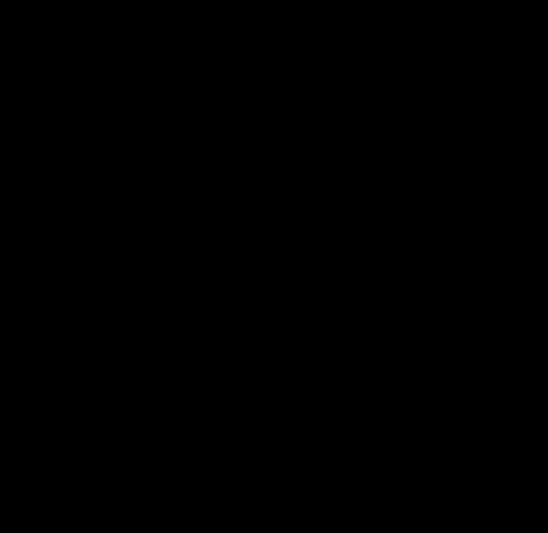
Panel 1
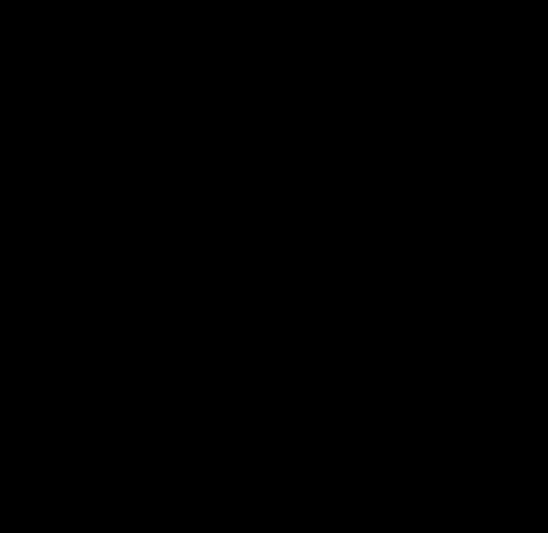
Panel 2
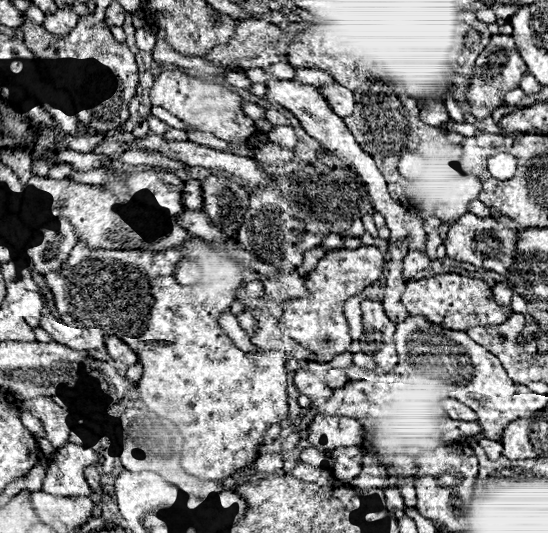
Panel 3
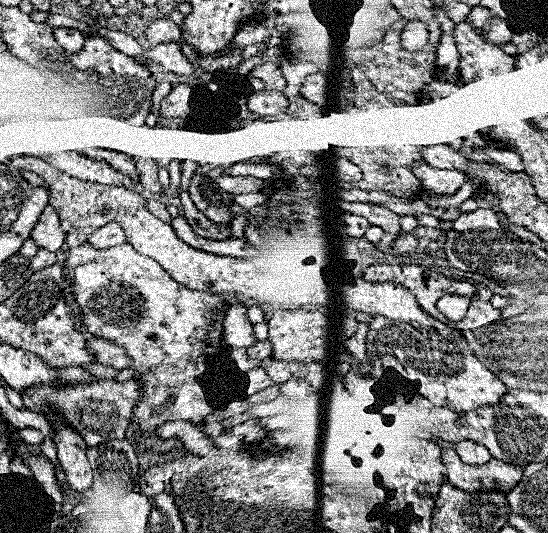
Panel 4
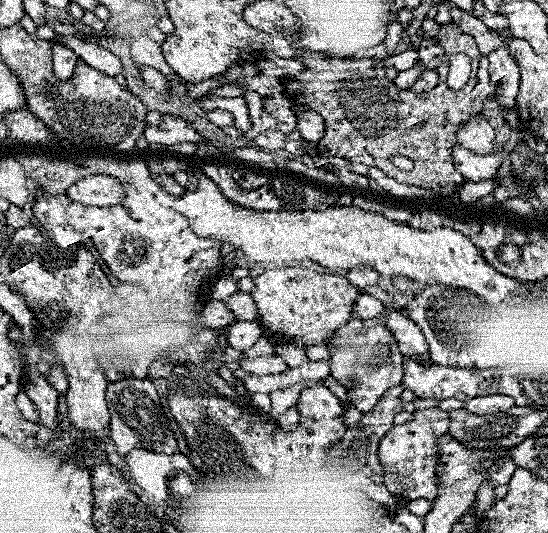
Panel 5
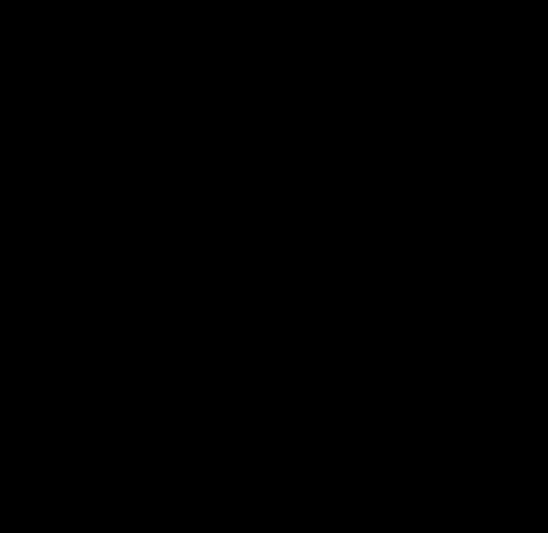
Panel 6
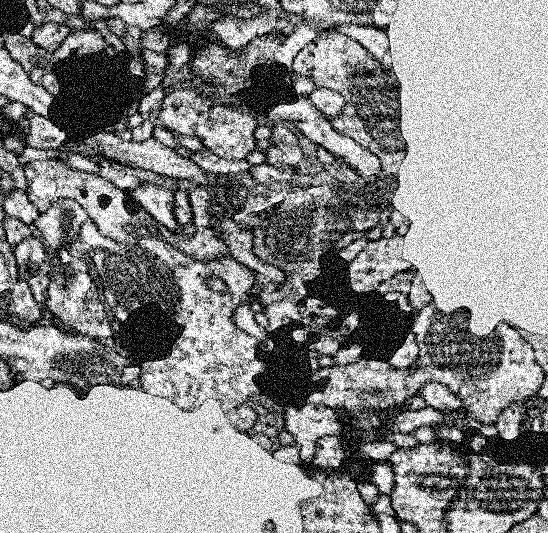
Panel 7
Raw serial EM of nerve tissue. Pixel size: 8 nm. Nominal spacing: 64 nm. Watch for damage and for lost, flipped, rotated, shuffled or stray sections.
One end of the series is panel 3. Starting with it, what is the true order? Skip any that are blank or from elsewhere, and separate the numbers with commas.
3, 7, 4, 5

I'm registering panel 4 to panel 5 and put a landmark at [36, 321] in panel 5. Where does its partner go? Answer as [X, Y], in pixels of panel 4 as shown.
[4, 379]

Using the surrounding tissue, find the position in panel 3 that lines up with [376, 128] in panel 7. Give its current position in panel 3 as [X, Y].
[375, 124]

